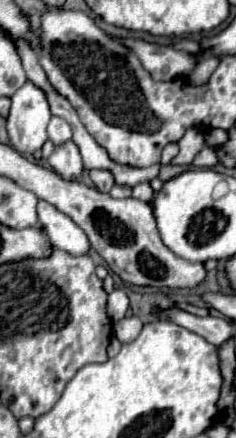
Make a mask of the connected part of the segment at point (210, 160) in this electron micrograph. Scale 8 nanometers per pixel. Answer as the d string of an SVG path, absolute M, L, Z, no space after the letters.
M203 148L195 158L193 158L193 166L195 168L213 168L213 166L217 166L219 162L217 162L217 156L215 156L215 152L211 150L211 148Z

